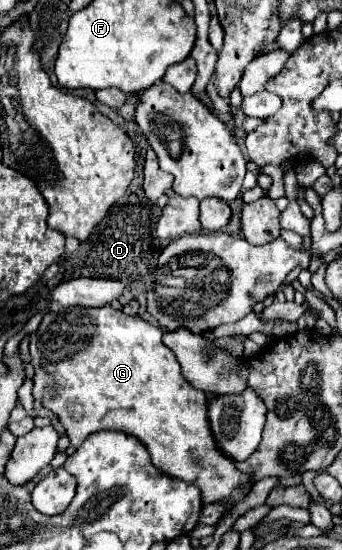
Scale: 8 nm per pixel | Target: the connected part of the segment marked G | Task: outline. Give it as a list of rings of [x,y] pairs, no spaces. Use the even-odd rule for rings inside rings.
[[[111,305],[99,309],[71,307],[59,313],[51,311],[43,317],[39,329],[33,333],[29,351],[35,367],[33,399],[41,401],[45,409],[59,417],[73,447],[79,447],[87,435],[101,429],[129,433],[145,445],[159,471],[199,487],[205,505],[223,501],[223,517],[227,517],[251,491],[253,475],[239,471],[237,463],[231,463],[231,457],[219,451],[207,421],[207,397],[181,375],[175,353],[163,343],[161,327],[143,321],[139,315],[125,315]]]

